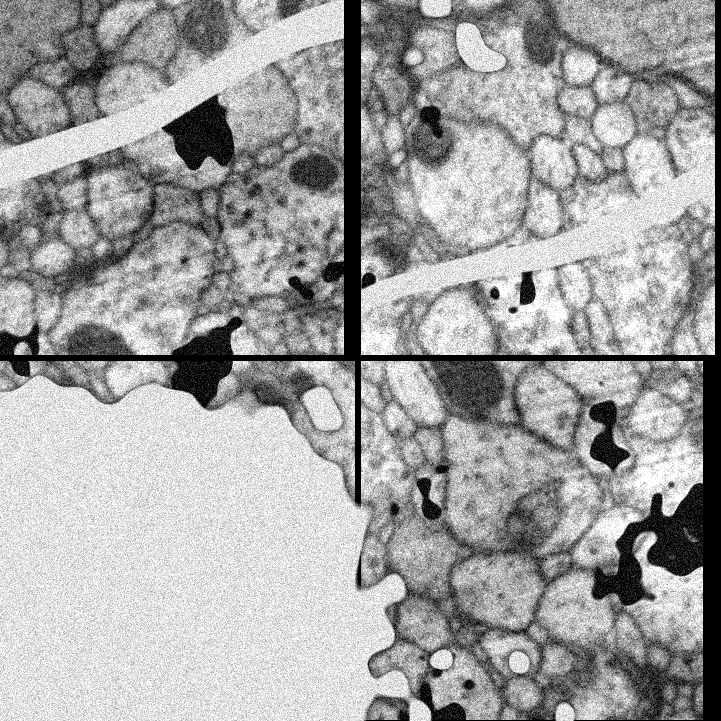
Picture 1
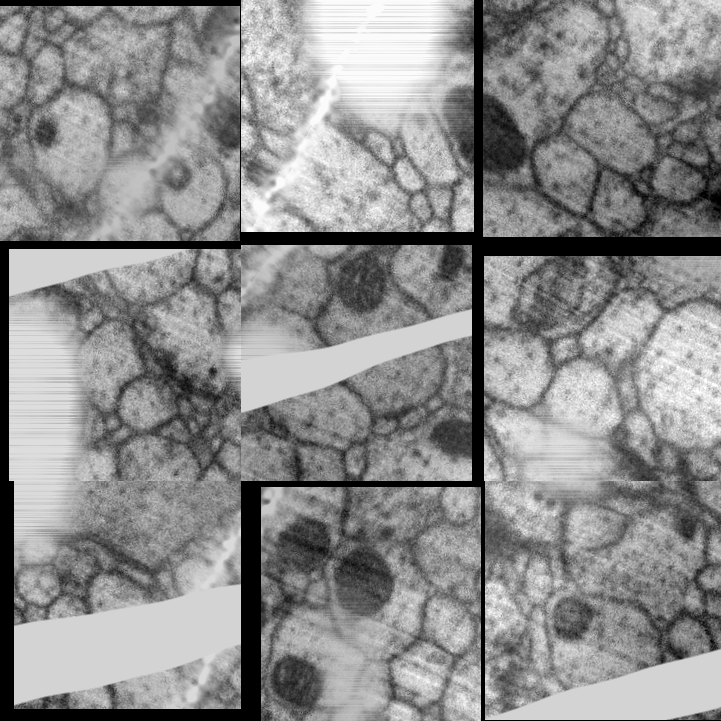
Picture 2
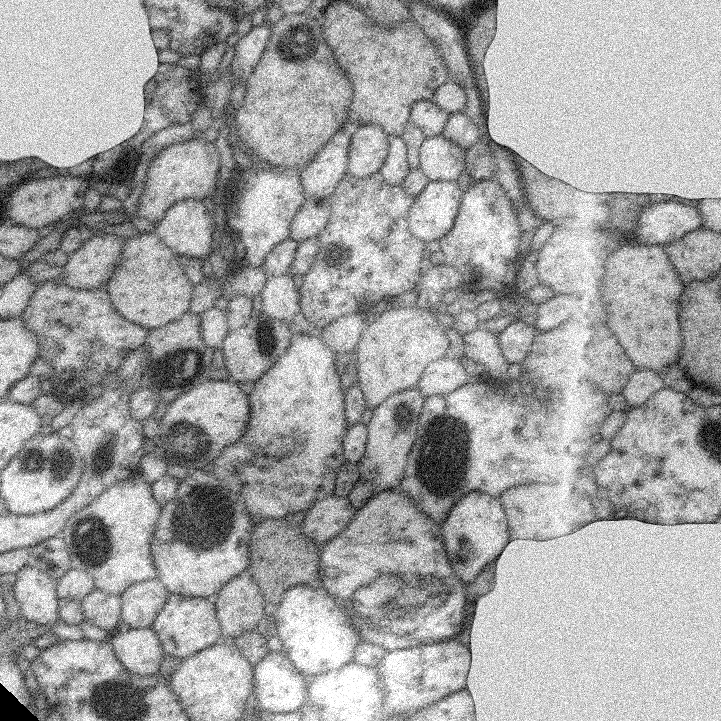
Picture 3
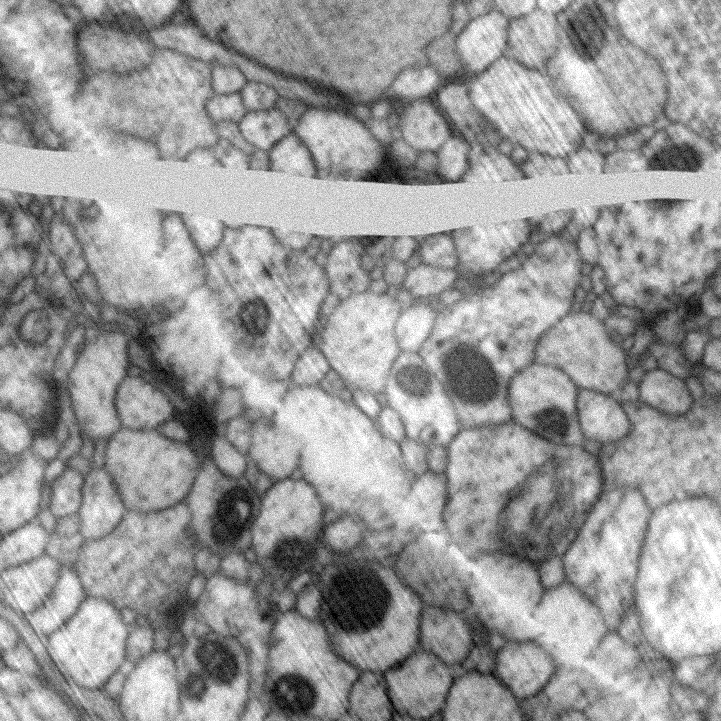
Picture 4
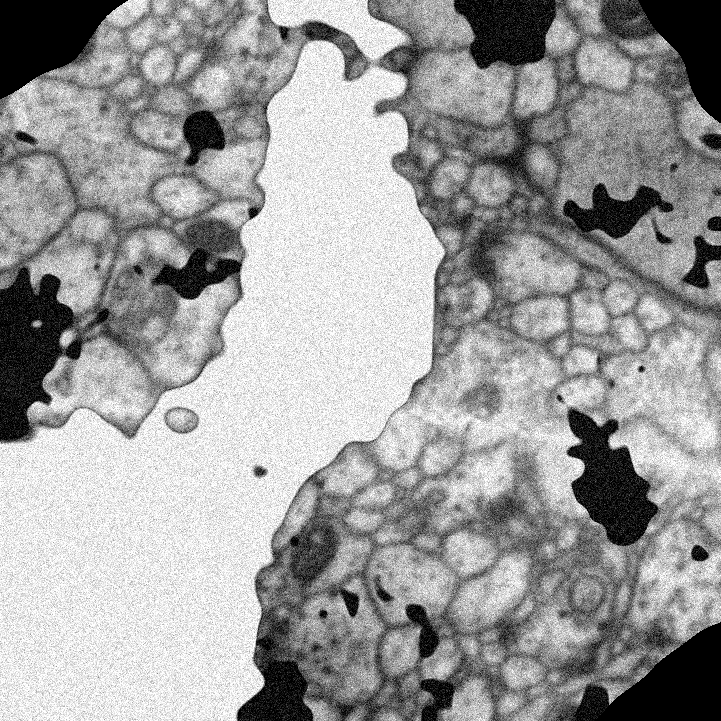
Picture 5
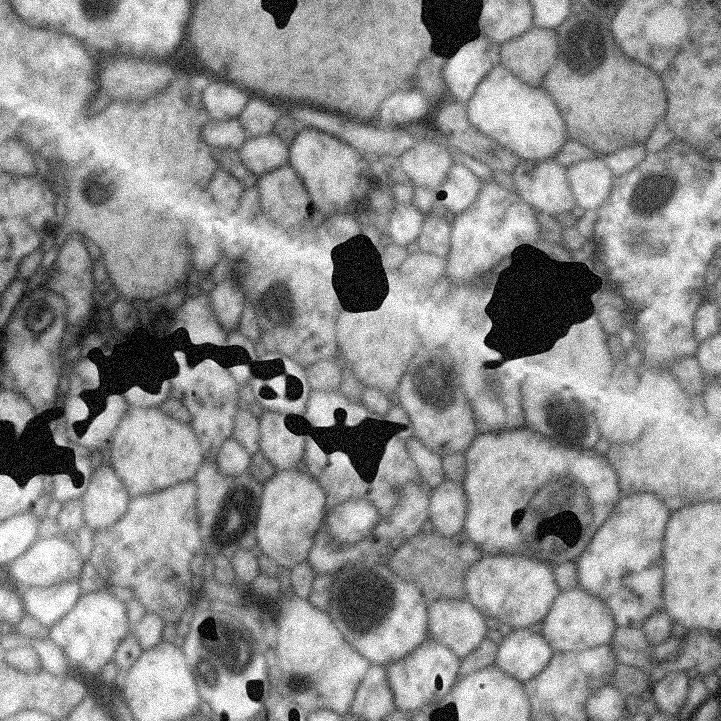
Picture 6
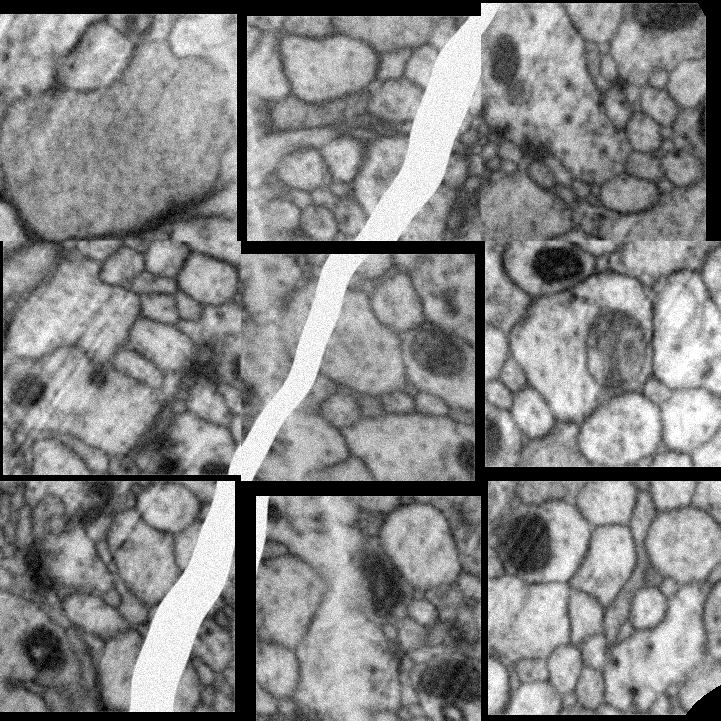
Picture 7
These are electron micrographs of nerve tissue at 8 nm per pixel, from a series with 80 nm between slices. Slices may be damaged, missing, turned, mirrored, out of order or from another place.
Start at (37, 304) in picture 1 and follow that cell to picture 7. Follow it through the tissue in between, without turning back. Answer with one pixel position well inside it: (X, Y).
(396, 304)

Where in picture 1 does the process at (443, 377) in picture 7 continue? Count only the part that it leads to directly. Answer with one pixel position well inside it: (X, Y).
(410, 387)

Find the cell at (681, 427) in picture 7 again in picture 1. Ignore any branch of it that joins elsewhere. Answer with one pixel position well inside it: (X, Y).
(574, 610)

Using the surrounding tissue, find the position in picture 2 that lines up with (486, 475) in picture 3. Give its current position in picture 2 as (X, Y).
(533, 123)

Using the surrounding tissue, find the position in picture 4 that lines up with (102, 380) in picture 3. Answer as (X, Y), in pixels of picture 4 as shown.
(186, 572)

